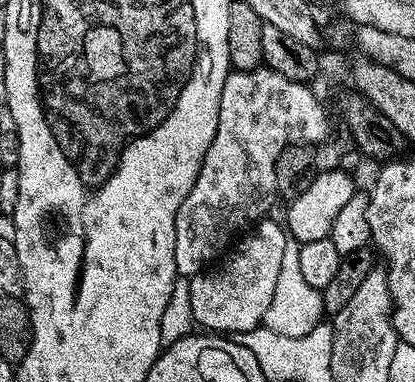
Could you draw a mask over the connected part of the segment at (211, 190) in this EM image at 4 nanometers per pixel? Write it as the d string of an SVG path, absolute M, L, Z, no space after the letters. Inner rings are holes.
M267 68L232 70L229 73L222 88L222 104L218 108L218 128L214 132L214 140L202 160L194 188L190 188L186 200L182 200L176 213L174 264L177 275L198 274L209 264L215 263L233 245L232 234L247 231L271 211L268 209L272 201L278 198L276 161L287 146L324 144L329 141L328 114L312 88L302 82L286 80L286 76L278 76L278 72Z

